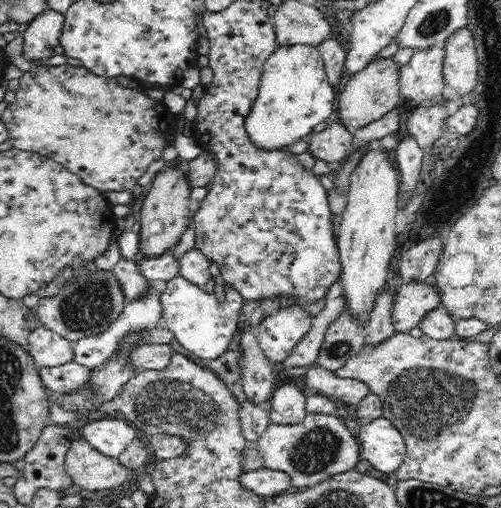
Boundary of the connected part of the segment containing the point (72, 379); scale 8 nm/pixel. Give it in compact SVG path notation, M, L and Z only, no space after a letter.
M71 362L58 367L38 368L42 383L46 388L63 393L76 393L77 389L89 385L88 378L92 369Z

